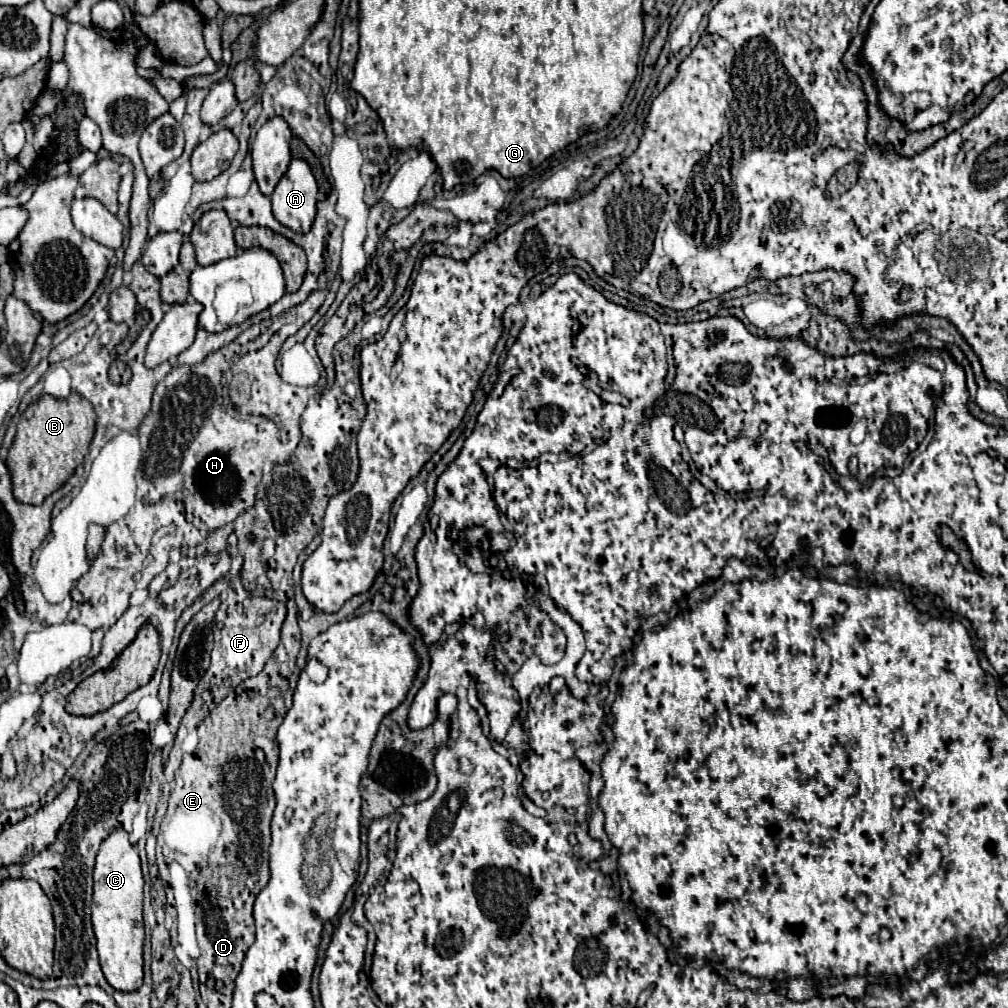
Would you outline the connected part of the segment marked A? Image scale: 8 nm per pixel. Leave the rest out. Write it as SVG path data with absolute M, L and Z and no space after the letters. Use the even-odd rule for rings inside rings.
M292 159L286 175L272 193L272 211L276 221L294 233L308 233L316 217L316 179L302 159Z

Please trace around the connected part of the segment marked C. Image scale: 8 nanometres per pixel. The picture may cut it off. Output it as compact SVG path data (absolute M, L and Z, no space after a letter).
M116 829L102 841L93 880L91 920L98 939L98 955L104 977L116 991L136 991L140 989L144 978L144 878L140 871L138 851L128 841L126 831Z

